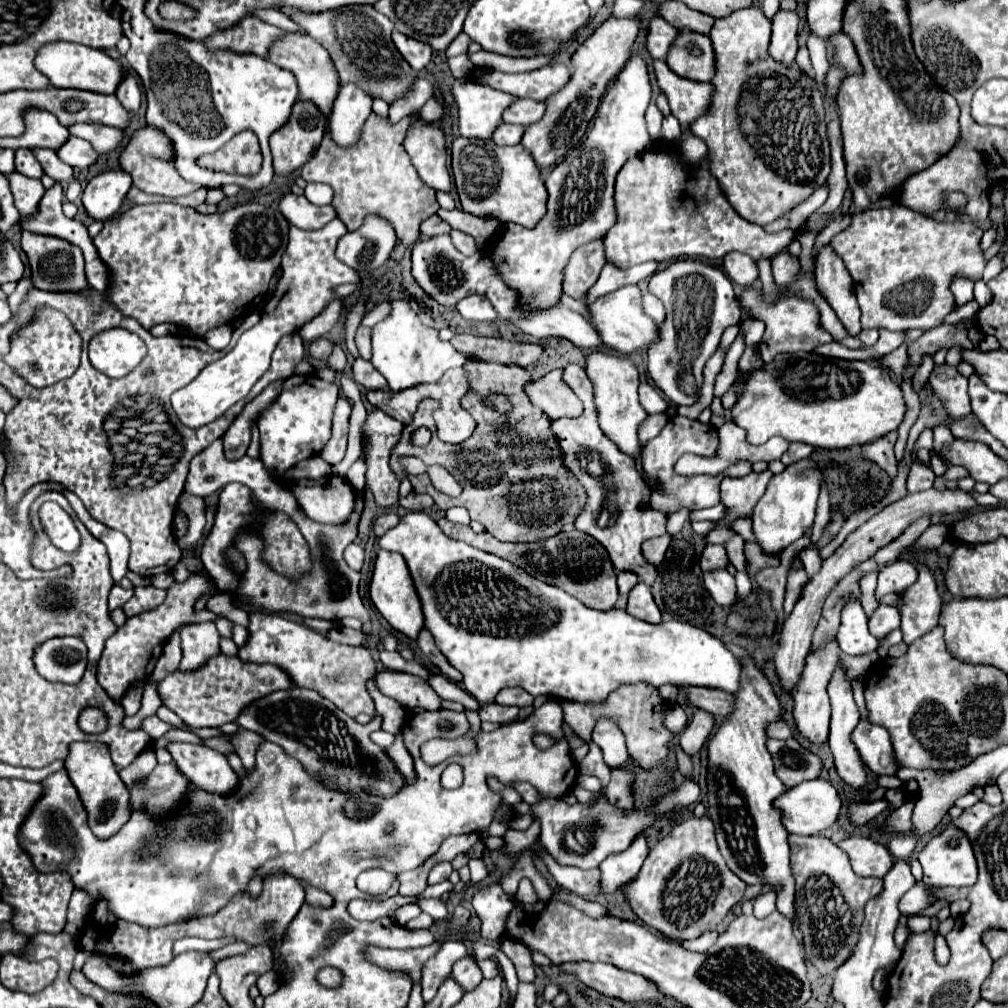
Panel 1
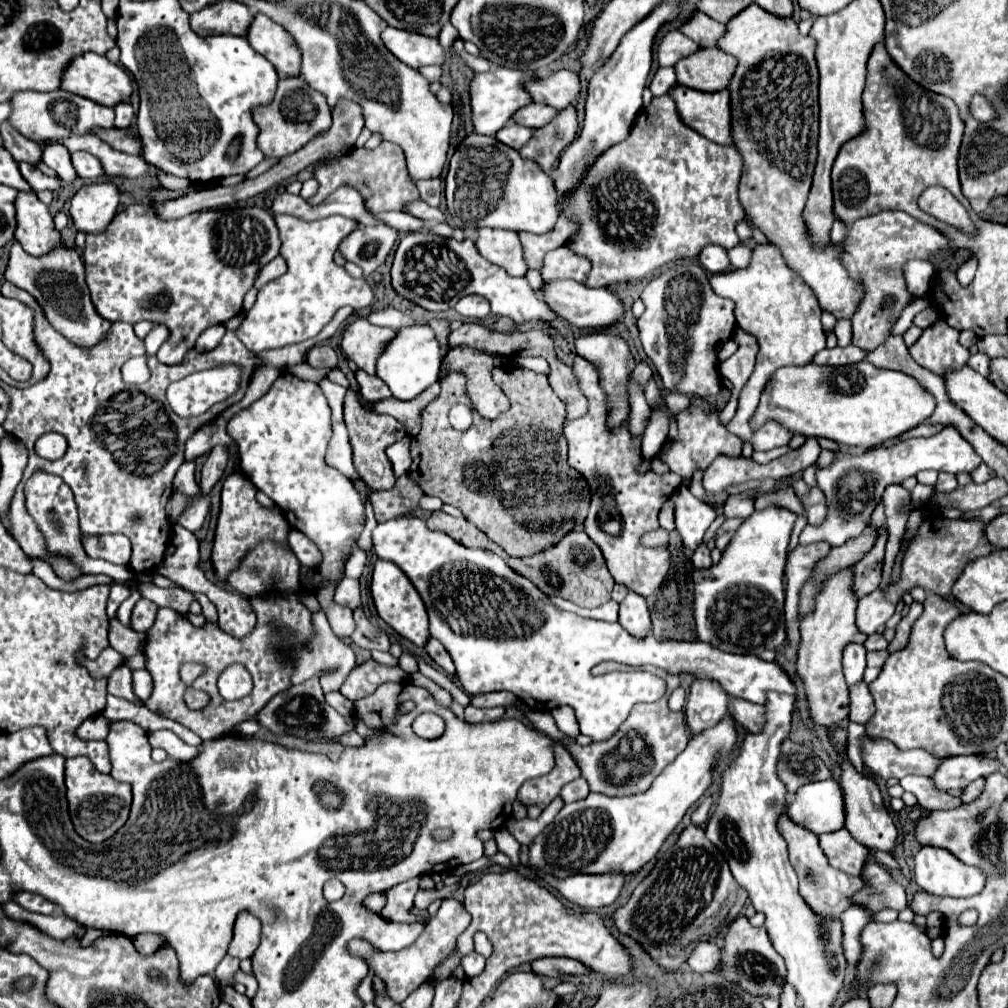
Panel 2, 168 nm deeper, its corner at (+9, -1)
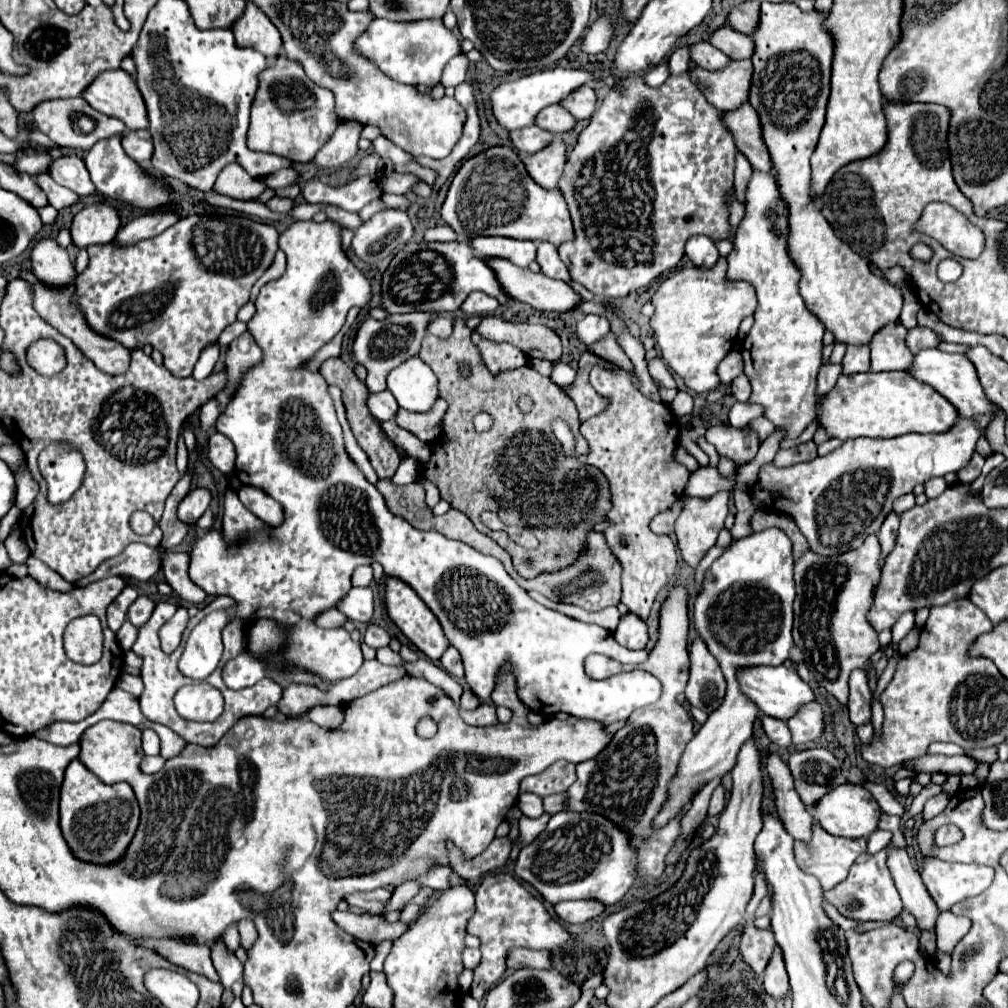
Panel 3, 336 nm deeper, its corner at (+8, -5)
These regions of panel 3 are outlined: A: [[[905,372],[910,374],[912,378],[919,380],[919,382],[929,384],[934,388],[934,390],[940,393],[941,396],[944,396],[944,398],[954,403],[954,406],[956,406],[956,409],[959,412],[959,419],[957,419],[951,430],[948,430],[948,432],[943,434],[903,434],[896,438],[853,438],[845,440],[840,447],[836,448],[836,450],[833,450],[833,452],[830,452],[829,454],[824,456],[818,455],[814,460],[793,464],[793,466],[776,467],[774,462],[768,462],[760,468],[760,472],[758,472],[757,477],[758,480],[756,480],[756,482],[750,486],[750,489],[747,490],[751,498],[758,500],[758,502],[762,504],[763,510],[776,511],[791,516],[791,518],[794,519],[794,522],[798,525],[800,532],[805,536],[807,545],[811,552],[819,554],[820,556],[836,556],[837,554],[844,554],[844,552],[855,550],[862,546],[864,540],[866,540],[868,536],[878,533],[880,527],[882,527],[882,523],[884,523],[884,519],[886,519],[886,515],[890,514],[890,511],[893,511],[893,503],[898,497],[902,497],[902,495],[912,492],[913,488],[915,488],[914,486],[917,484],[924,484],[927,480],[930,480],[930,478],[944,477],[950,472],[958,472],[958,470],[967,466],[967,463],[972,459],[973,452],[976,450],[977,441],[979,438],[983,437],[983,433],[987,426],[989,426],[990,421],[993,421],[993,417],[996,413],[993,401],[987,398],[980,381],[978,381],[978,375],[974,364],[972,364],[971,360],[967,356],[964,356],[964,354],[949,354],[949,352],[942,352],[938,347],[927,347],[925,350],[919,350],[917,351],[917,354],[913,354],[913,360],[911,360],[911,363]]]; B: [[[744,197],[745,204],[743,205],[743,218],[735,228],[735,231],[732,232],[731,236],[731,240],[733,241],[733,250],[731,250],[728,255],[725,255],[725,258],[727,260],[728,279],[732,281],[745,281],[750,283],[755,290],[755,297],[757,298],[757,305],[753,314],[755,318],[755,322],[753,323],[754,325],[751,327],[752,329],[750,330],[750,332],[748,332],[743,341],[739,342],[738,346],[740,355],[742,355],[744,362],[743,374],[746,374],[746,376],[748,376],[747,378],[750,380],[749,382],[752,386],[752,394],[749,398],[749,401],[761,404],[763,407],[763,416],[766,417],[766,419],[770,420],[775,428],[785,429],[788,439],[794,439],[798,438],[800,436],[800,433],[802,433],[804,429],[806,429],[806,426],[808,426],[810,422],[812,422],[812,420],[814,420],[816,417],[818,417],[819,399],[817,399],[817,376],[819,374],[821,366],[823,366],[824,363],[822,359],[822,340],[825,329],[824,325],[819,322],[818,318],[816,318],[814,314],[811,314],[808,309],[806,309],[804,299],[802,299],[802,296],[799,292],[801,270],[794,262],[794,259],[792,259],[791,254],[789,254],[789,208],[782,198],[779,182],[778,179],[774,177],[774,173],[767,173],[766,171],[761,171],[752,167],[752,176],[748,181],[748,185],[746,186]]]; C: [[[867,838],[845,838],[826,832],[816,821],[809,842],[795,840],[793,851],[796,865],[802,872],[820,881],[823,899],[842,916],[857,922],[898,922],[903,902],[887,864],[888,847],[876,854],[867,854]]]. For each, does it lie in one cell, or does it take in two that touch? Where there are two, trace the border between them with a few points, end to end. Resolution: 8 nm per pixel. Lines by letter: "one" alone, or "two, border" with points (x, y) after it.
A: two, border (993, 416), (989, 412), (985, 412), (969, 417), (959, 417)
B: one
C: two, border (865, 853), (862, 853), (851, 864), (844, 879), (823, 892)

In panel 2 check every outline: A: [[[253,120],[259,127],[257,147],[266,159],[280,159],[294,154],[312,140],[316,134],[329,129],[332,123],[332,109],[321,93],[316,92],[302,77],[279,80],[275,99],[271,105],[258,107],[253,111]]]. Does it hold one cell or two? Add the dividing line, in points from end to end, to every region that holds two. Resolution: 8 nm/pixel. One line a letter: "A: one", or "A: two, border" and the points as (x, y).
A: one

